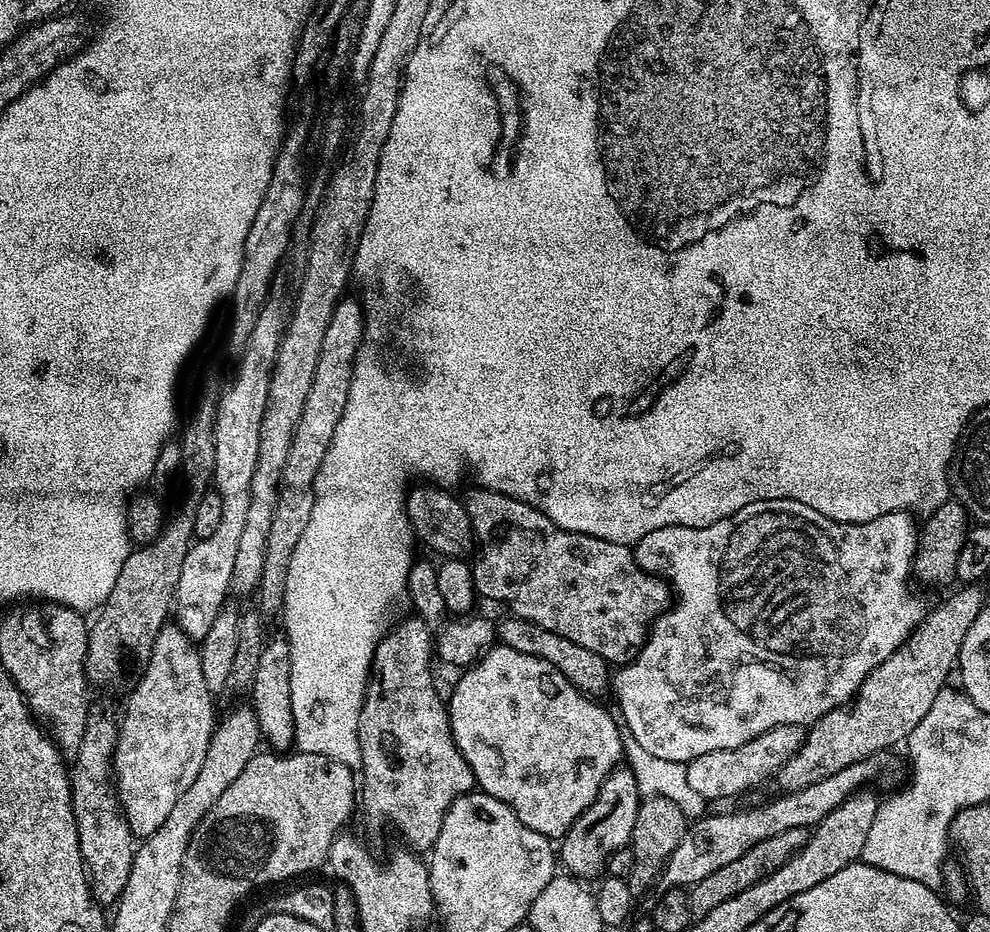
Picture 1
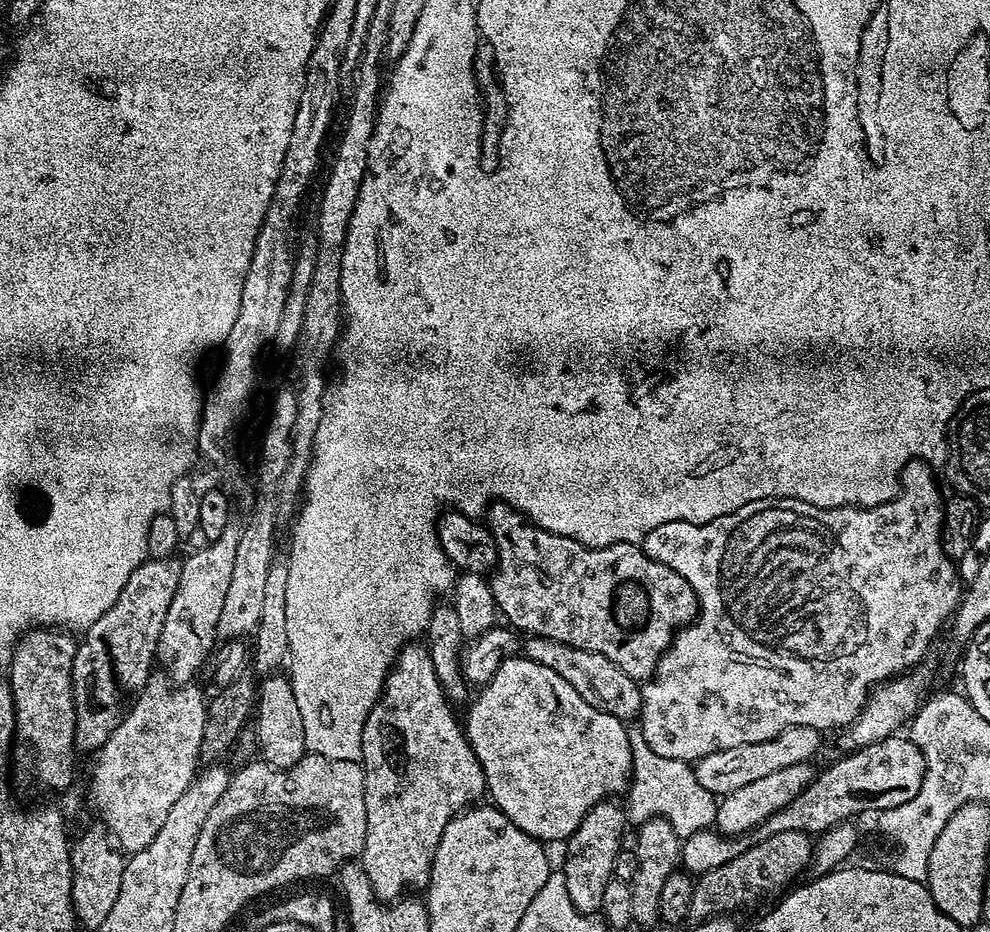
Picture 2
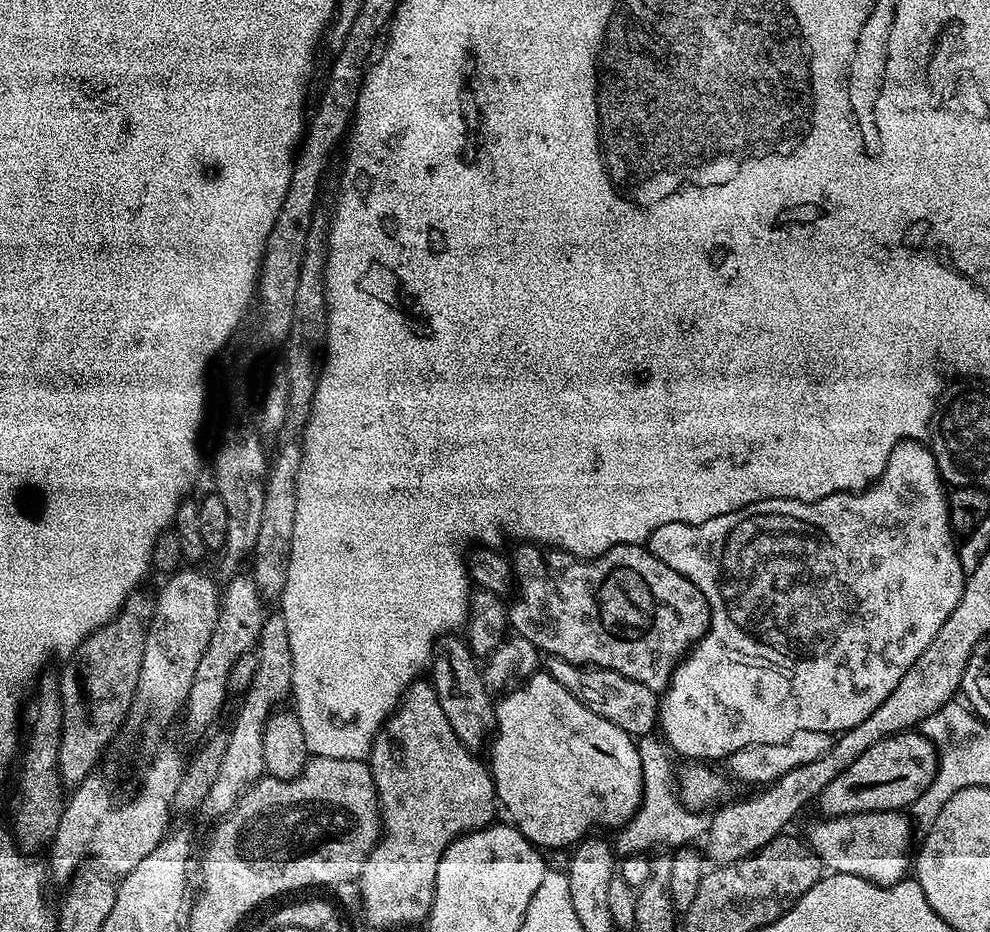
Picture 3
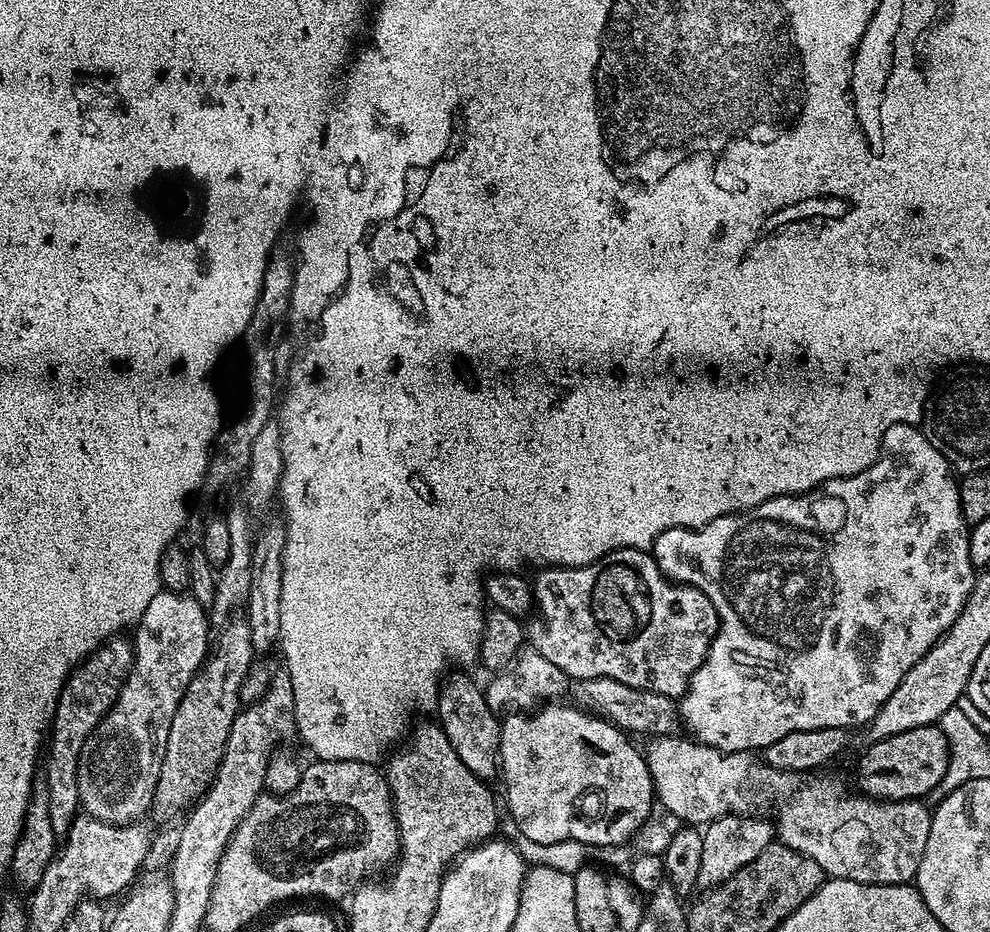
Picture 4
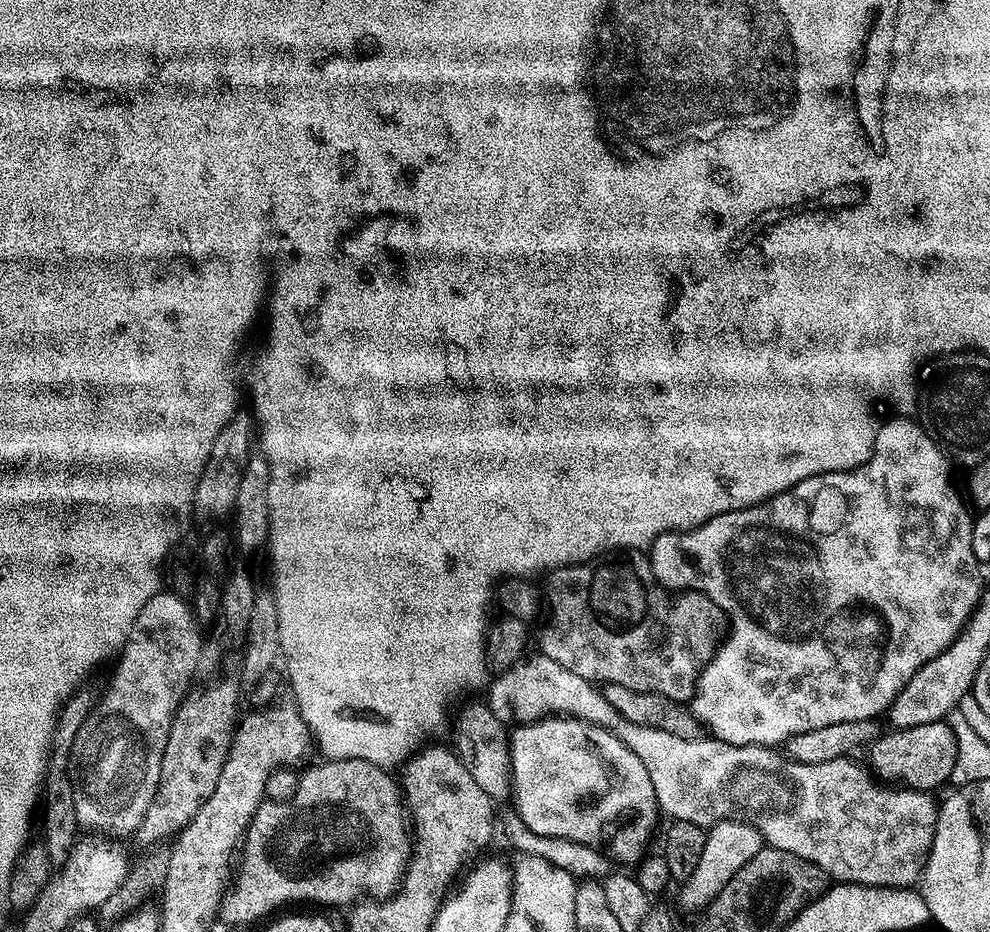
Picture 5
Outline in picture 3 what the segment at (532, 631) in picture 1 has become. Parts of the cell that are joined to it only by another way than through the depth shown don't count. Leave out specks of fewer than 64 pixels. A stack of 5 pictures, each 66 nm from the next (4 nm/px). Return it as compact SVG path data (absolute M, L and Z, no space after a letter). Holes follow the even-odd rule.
M557 656L551 657L547 662L549 664L546 664L546 671L555 680L562 682L562 686L570 690L570 694L574 694L578 702L582 702L582 706L606 718L606 722L614 722L614 726L618 726L618 730L622 730L627 736L639 738L657 731L660 702L657 693L642 686L642 682L634 682L634 678L626 678L609 668L571 664Z

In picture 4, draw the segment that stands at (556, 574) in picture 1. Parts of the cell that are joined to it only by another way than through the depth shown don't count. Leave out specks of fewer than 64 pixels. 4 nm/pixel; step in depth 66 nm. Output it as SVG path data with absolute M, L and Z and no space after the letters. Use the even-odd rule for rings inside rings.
M618 548L600 560L596 560L593 564L587 564L581 568L544 566L539 571L541 572L537 574L536 580L531 581L536 613L527 621L526 640L530 647L538 654L542 654L542 658L554 662L554 666L558 666L558 670L562 670L565 676L573 681L583 682L594 678L614 678L614 682L626 682L626 686L650 690L663 696L679 698L684 695L688 683L692 681L692 675L699 670L704 659L708 657L708 647L712 644L716 633L720 631L720 619L714 610L714 602L710 602L710 598L706 594L702 594L702 590L689 584L678 584L669 580L661 573L658 562L652 557L651 551L642 548Z

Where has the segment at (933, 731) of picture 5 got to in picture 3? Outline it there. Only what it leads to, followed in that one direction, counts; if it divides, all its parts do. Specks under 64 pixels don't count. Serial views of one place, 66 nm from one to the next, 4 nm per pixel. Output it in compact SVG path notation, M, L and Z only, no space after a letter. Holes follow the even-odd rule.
M920 730L897 732L874 742L858 762L850 766L818 797L819 812L823 817L853 816L863 812L898 812L912 806L927 787L934 782L937 772L936 748Z

